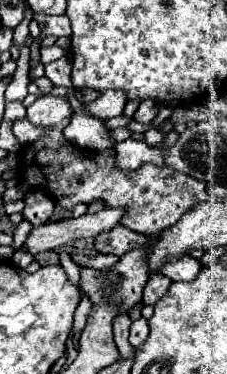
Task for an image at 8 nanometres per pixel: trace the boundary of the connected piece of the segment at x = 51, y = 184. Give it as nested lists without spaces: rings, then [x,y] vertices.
[[[43,95],[33,105],[27,107],[27,119],[33,125],[43,127],[47,133],[33,141],[31,145],[21,147],[19,163],[19,185],[29,189],[45,189],[63,209],[71,211],[77,203],[103,201],[105,207],[123,207],[125,215],[121,225],[137,233],[159,233],[181,219],[185,211],[193,205],[207,201],[211,195],[207,183],[201,183],[185,173],[173,171],[171,167],[153,167],[145,165],[141,171],[117,171],[115,151],[87,151],[69,143],[63,135],[63,129],[69,125],[73,109],[67,99],[55,95]]]

